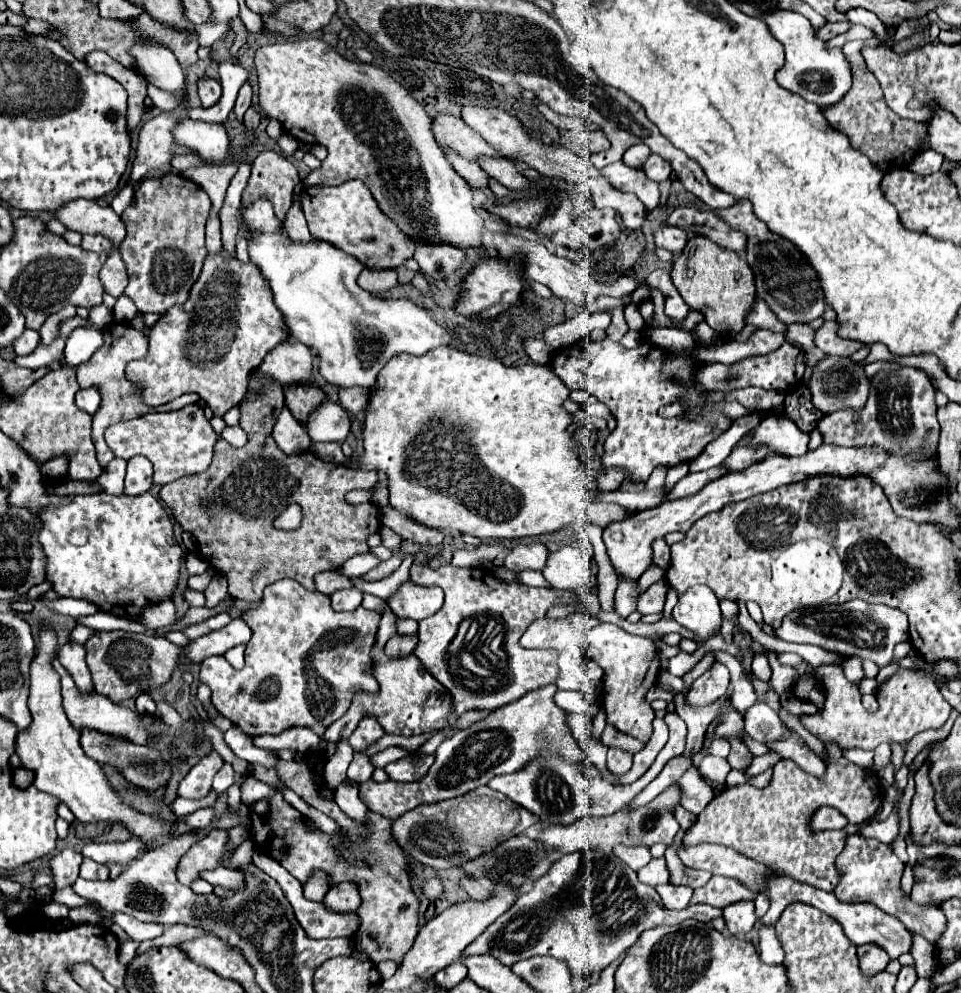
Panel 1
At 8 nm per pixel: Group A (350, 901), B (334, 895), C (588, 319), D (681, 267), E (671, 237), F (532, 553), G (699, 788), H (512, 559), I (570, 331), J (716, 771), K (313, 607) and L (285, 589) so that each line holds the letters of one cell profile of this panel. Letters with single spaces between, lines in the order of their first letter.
A B
C I
D
E
F H
G
J
K L

